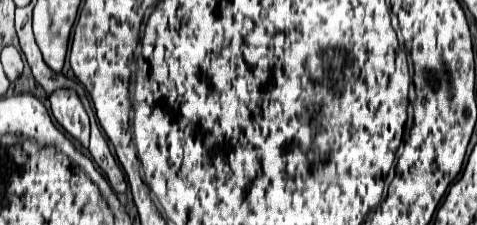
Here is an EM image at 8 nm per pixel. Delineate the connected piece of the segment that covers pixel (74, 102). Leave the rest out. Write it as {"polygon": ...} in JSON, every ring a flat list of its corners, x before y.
{"polygon":[[56,89,50,93,50,105,52,105,52,115,56,121,74,137,78,139,84,147,88,147,90,139,90,123,88,115,84,111,84,105,80,97,76,95,74,89]]}

